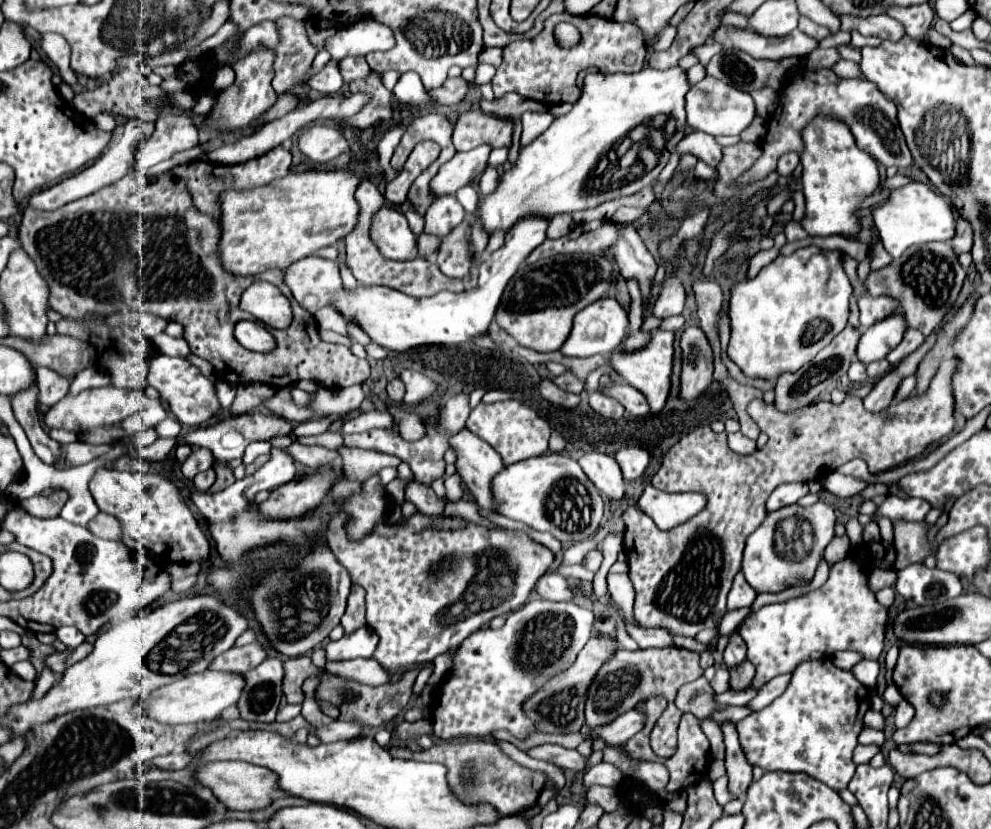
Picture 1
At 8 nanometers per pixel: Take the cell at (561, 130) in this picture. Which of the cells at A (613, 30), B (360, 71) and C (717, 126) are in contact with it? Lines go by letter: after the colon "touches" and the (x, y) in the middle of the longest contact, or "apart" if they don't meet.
A: touches (621, 72)
B: apart
C: touches (685, 107)

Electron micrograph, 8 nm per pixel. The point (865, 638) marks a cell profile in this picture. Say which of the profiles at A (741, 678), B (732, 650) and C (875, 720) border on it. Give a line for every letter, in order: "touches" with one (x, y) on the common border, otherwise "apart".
A: touches (754, 671)
B: touches (744, 644)
C: apart

